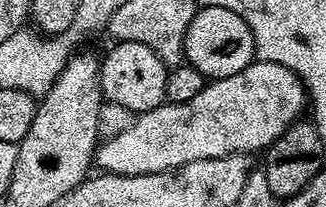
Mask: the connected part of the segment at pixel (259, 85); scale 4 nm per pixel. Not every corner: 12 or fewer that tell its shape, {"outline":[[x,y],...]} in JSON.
{"outline":[[258,60],[100,141],[109,174],[266,151],[300,117],[298,74]]}

